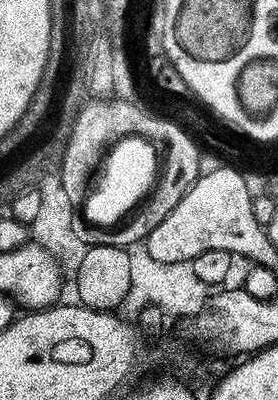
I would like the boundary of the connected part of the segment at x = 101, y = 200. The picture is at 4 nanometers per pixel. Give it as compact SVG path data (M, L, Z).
M129 135L116 142L104 156L99 176L81 208L88 224L99 229L118 226L139 205L137 203L152 189L155 181L157 183L158 163L158 148L149 139Z

